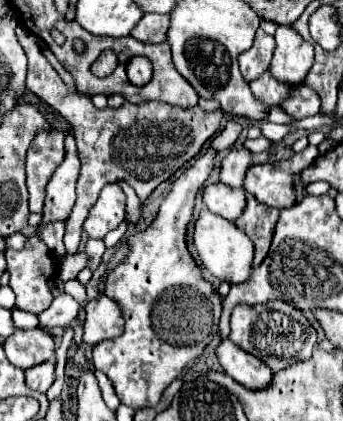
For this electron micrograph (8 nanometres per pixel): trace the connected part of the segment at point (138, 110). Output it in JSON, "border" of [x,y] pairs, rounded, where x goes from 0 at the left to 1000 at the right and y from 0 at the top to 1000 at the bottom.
{"border":[[[52,62],[47,86],[82,133],[82,190],[76,190],[82,214],[93,214],[117,238],[146,247],[163,266],[175,266],[181,280],[216,309],[216,333],[227,347],[239,399],[222,432],[227,475],[192,527],[187,580],[198,603],[222,603],[239,565],[239,532],[262,504],[262,489],[280,480],[292,451],[309,437],[362,428],[397,451],[402,470],[420,480],[461,437],[507,418],[507,409],[531,399],[548,380],[560,380],[589,356],[595,337],[636,314],[647,266],[641,261],[595,266],[583,261],[583,252],[513,257],[466,242],[437,242],[437,247],[362,242],[344,261],[327,257],[286,261],[274,257],[262,228],[216,219],[181,195],[169,171],[128,138],[93,76]]]}

